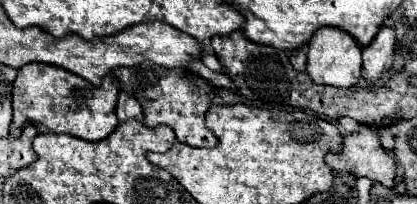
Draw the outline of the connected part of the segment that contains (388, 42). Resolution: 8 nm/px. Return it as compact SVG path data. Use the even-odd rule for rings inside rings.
M382 26L374 40L362 50L362 76L366 80L378 80L386 70L390 70L394 60L396 34L392 26Z

